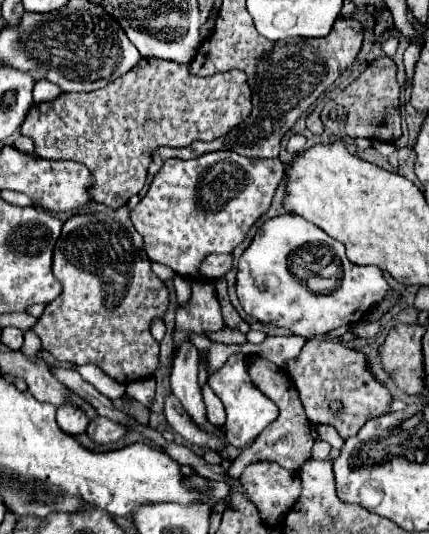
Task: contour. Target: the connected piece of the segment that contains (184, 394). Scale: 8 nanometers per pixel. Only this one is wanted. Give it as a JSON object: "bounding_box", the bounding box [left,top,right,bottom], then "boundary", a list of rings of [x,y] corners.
{"bounding_box":[172,342,222,434],"boundary":[[[182,342],[176,350],[176,356],[172,360],[172,394],[182,402],[182,406],[188,410],[188,414],[194,418],[198,426],[202,426],[206,432],[222,434],[218,426],[208,424],[206,420],[206,408],[202,400],[202,392],[198,386],[198,362],[200,354],[192,342]]]}

